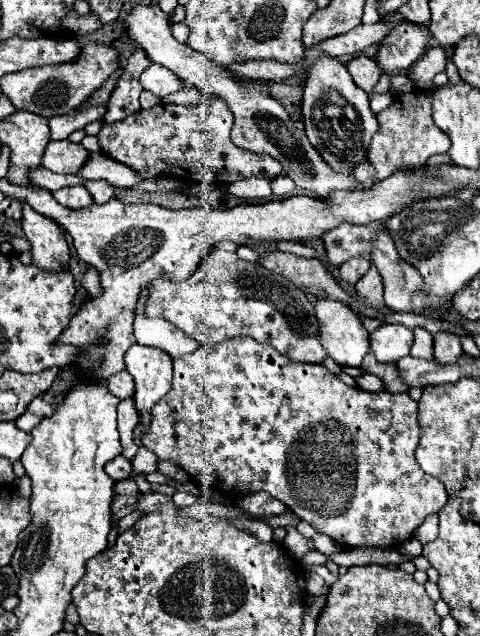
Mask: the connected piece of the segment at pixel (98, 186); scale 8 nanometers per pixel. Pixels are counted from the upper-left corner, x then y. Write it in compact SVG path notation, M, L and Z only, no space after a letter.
M89 180L85 188L91 192L95 204L107 204L111 198L115 198L115 188L105 180Z

